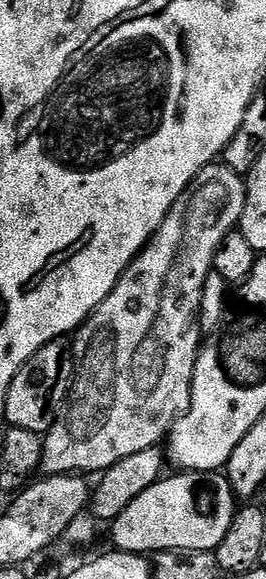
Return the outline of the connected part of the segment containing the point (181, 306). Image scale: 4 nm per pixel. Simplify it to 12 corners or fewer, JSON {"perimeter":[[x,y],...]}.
{"perimeter":[[242,174],[195,175],[72,338],[40,472],[100,475],[189,410]]}

